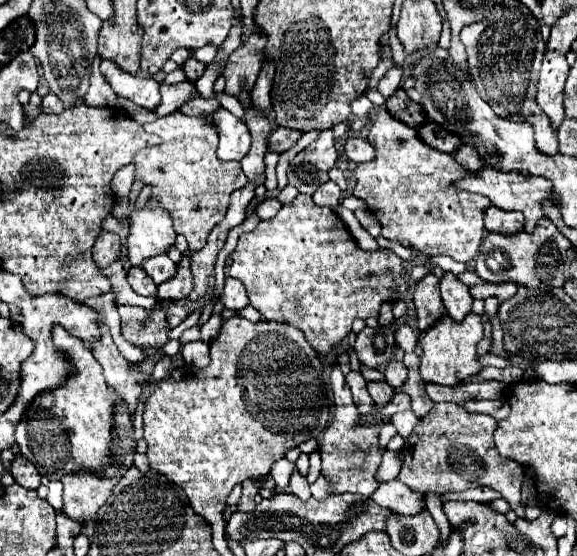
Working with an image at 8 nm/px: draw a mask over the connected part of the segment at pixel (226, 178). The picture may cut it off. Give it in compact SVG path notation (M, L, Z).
M175 111L147 123L145 131L161 135L163 143L135 155L133 163L137 165L137 177L155 187L151 199L157 199L171 213L173 227L177 233L185 235L189 249L199 251L211 229L223 219L231 191L243 187L247 177L237 161L217 159L217 129L203 119Z

